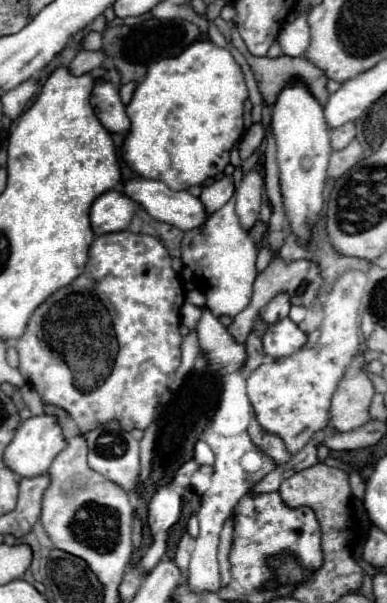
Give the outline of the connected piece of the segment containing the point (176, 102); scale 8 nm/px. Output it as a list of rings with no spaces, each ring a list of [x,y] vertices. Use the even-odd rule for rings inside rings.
[[[197,40],[194,43],[195,44],[191,44],[185,52],[181,52],[181,54],[173,56],[173,58],[163,58],[163,60],[159,60],[159,62],[155,62],[155,64],[151,64],[151,66],[147,68],[147,74],[145,74],[143,82],[137,84],[137,88],[135,88],[135,92],[133,92],[133,98],[131,98],[131,102],[129,102],[129,106],[127,106],[127,114],[125,114],[125,106],[123,106],[121,98],[119,98],[119,90],[117,90],[111,82],[107,82],[107,80],[103,80],[103,78],[95,80],[95,88],[93,88],[93,94],[91,94],[93,110],[95,110],[97,118],[99,118],[99,122],[101,122],[109,132],[127,132],[127,130],[129,130],[127,136],[125,136],[125,142],[123,142],[123,154],[121,154],[121,156],[123,156],[123,162],[125,162],[135,174],[139,174],[139,176],[143,176],[143,178],[161,180],[161,182],[165,182],[171,190],[187,190],[189,186],[201,184],[203,180],[215,178],[217,174],[221,174],[221,172],[225,170],[225,166],[229,164],[229,152],[231,152],[235,140],[237,140],[237,138],[241,136],[241,132],[243,132],[243,102],[247,100],[247,86],[245,86],[245,80],[243,80],[241,66],[235,62],[235,58],[231,56],[231,52],[229,52],[227,48],[221,48],[221,46],[213,44],[211,40]]]

